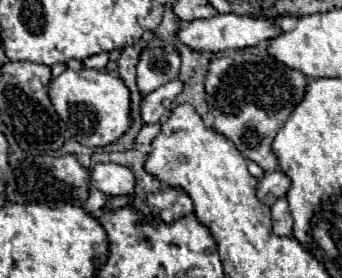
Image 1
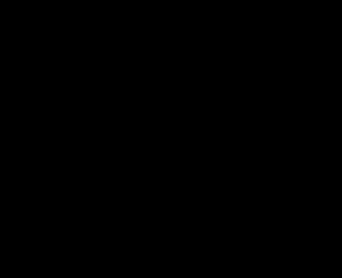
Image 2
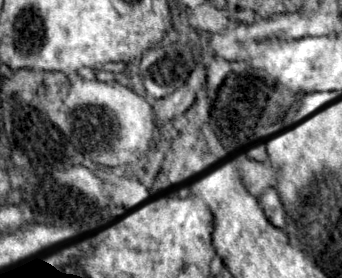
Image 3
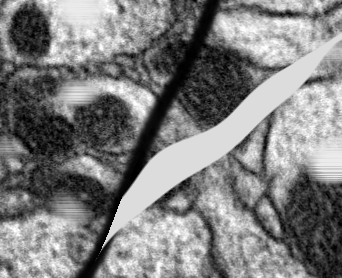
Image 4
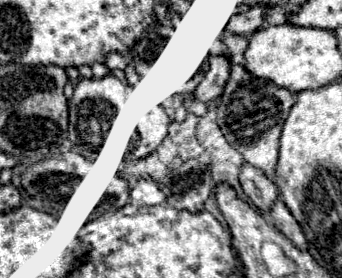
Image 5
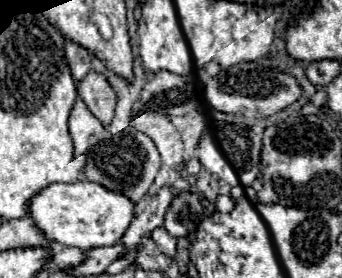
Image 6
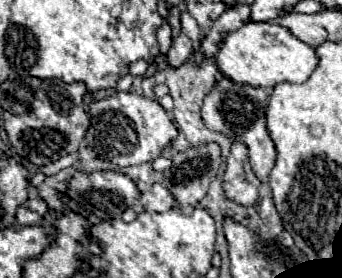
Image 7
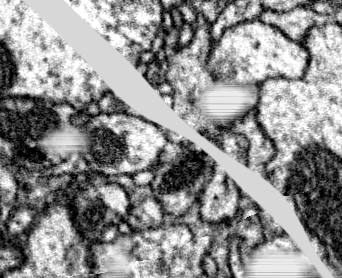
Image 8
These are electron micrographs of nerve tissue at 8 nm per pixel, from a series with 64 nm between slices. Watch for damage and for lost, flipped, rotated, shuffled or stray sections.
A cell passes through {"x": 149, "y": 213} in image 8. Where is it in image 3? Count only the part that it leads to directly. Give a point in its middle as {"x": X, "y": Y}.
{"x": 130, "y": 195}

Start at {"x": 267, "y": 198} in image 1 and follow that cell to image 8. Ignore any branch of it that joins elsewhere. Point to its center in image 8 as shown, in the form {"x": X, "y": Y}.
{"x": 219, "y": 203}

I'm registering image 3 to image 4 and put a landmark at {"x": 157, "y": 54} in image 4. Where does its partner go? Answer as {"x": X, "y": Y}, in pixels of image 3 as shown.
{"x": 153, "y": 63}

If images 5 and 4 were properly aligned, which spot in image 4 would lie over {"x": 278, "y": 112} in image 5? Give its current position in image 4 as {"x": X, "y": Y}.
{"x": 243, "y": 89}

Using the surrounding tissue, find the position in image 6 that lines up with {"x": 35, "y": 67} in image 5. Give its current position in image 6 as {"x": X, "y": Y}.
{"x": 294, "y": 209}

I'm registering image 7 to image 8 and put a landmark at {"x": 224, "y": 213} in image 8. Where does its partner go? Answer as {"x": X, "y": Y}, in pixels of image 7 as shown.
{"x": 241, "y": 202}

